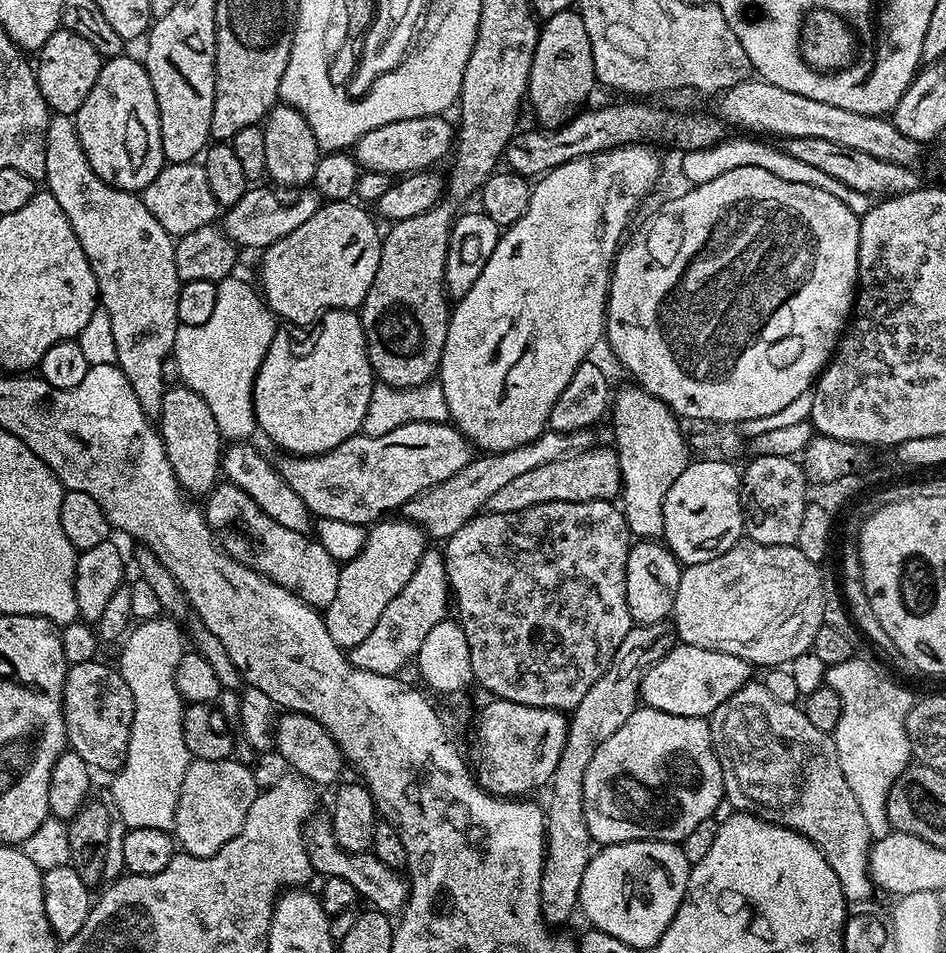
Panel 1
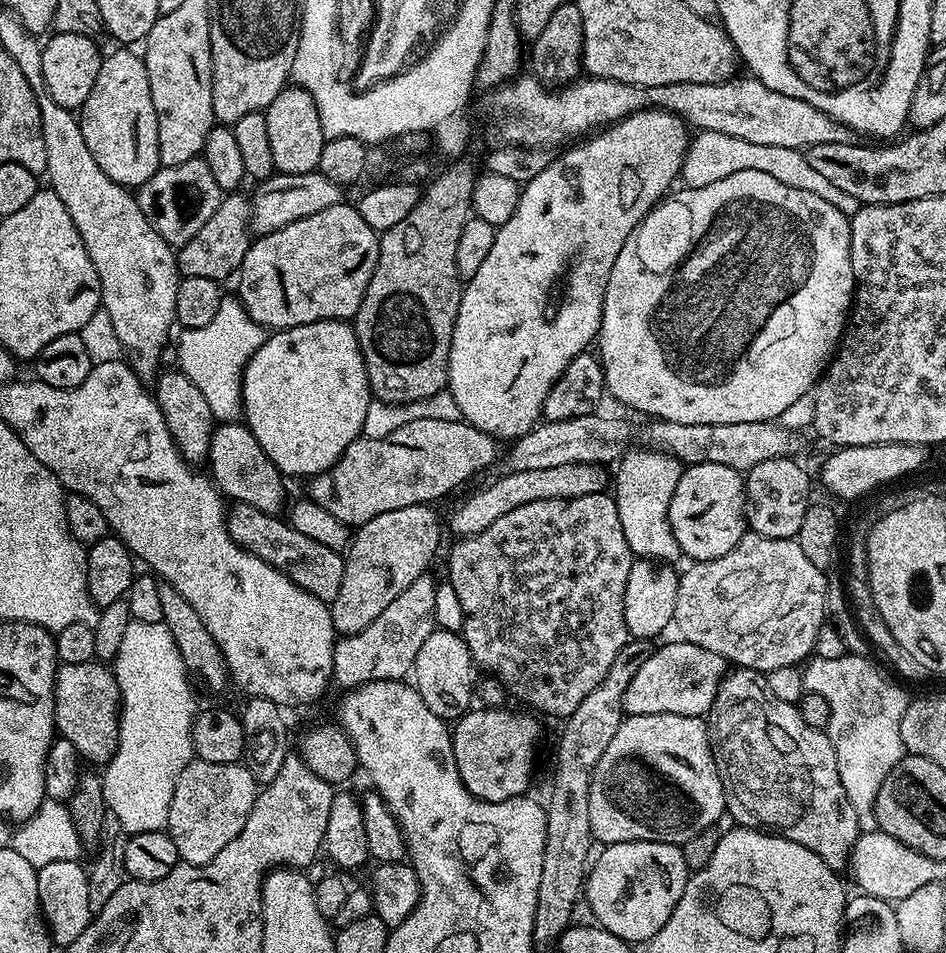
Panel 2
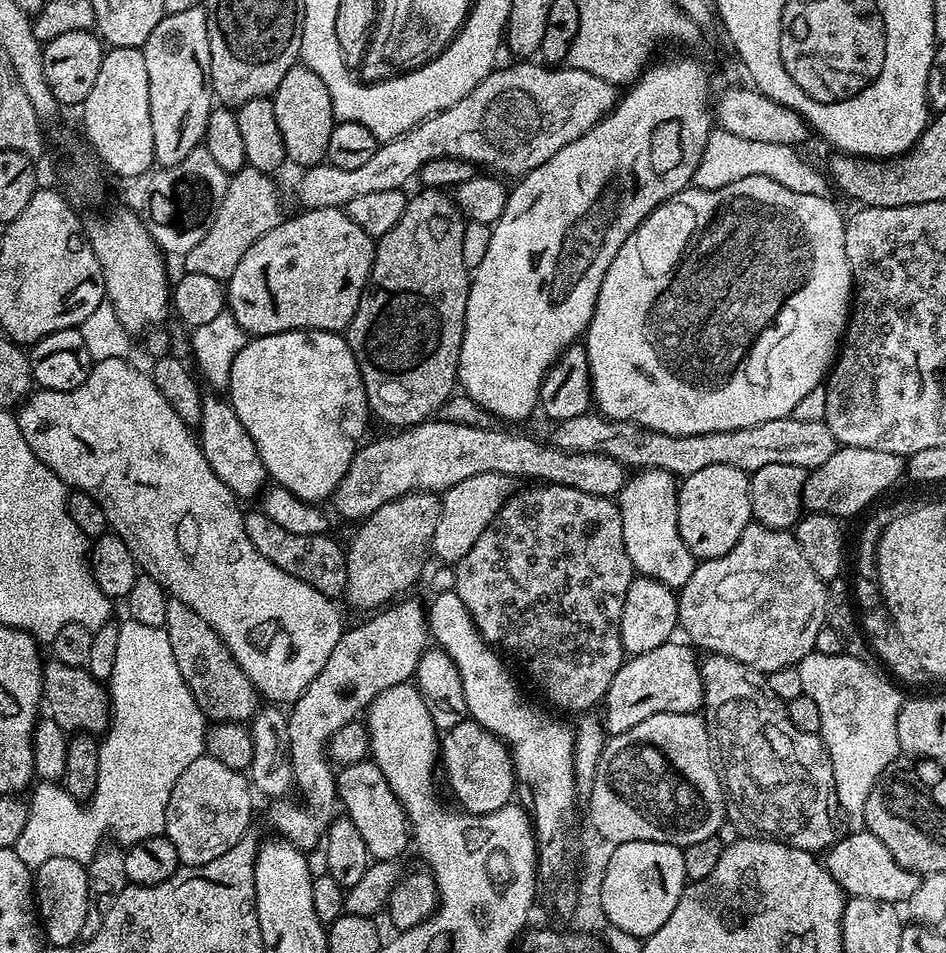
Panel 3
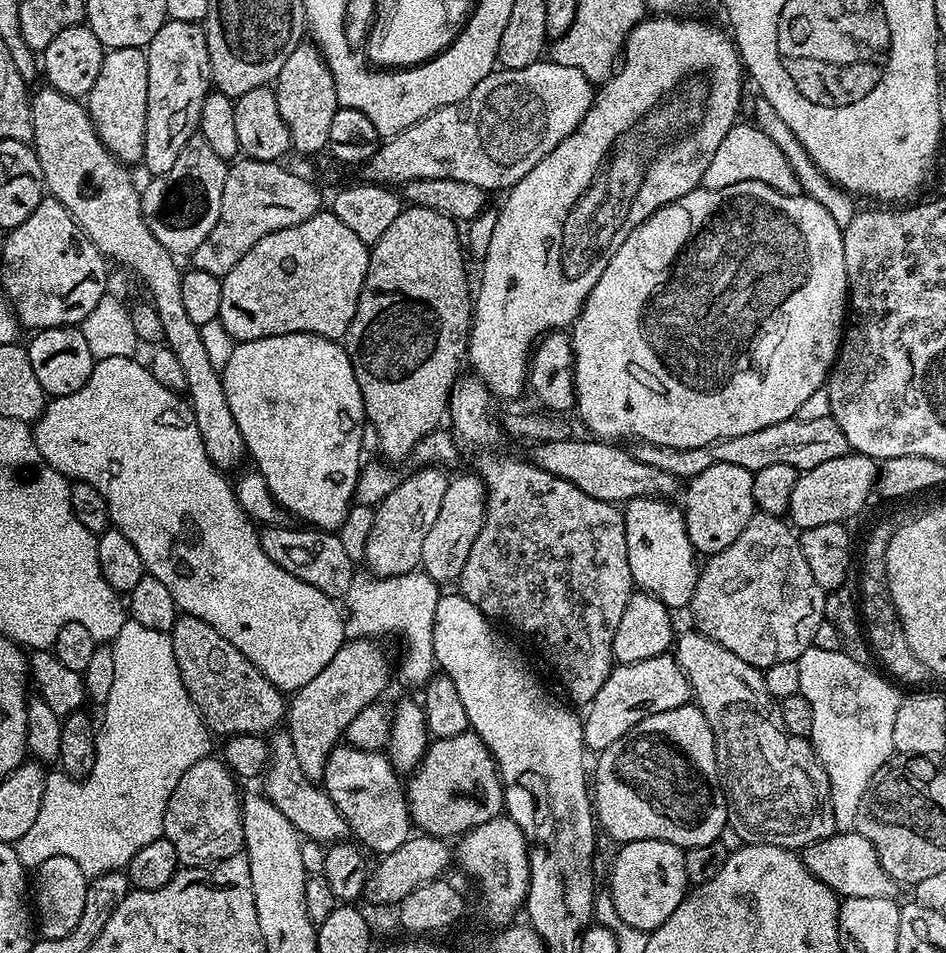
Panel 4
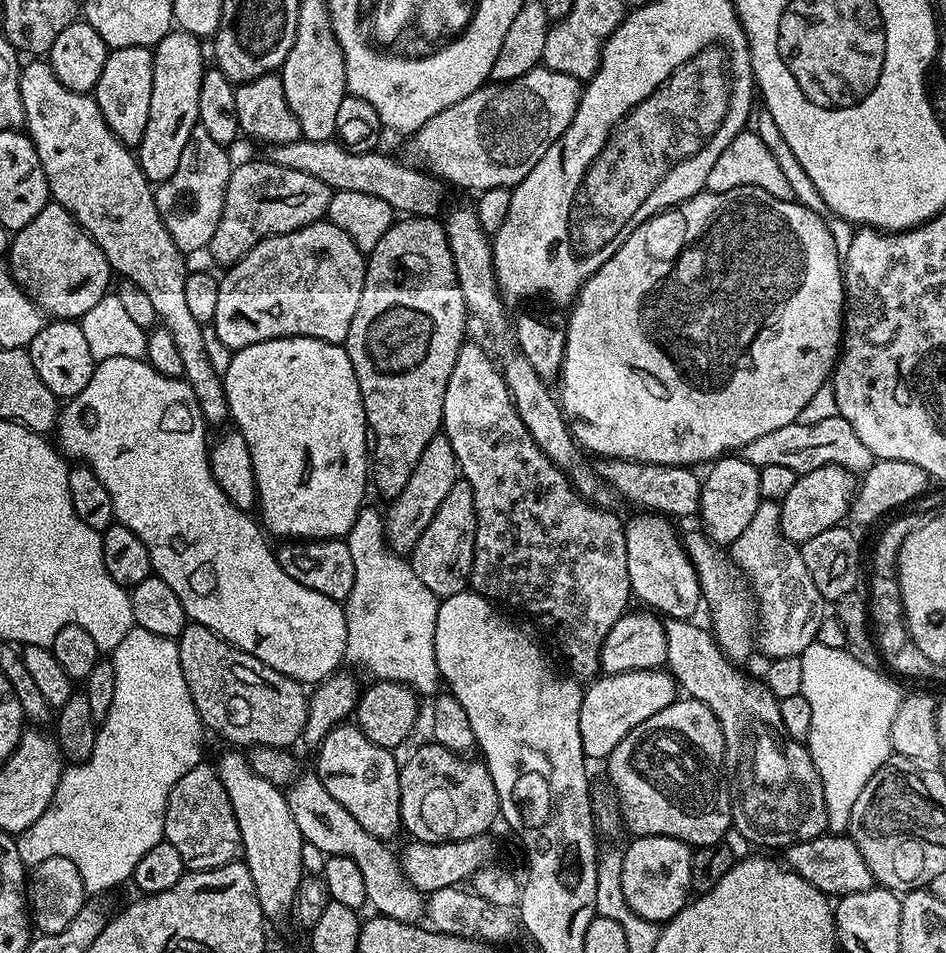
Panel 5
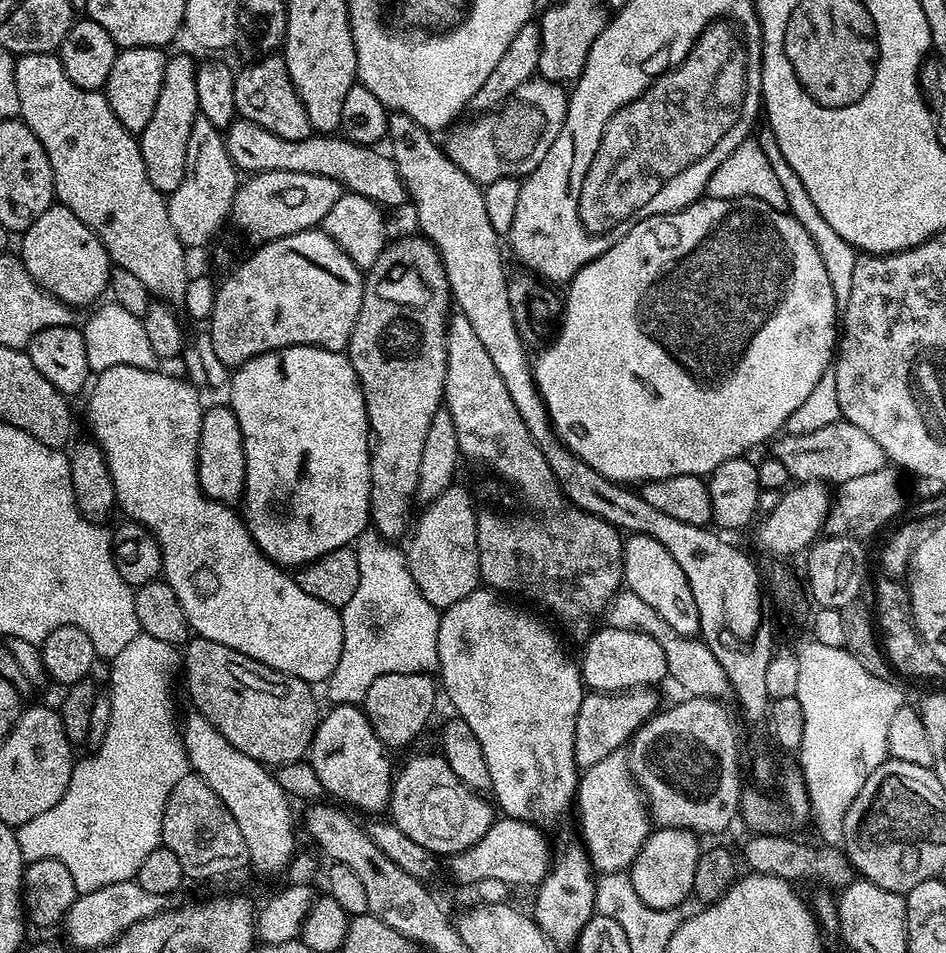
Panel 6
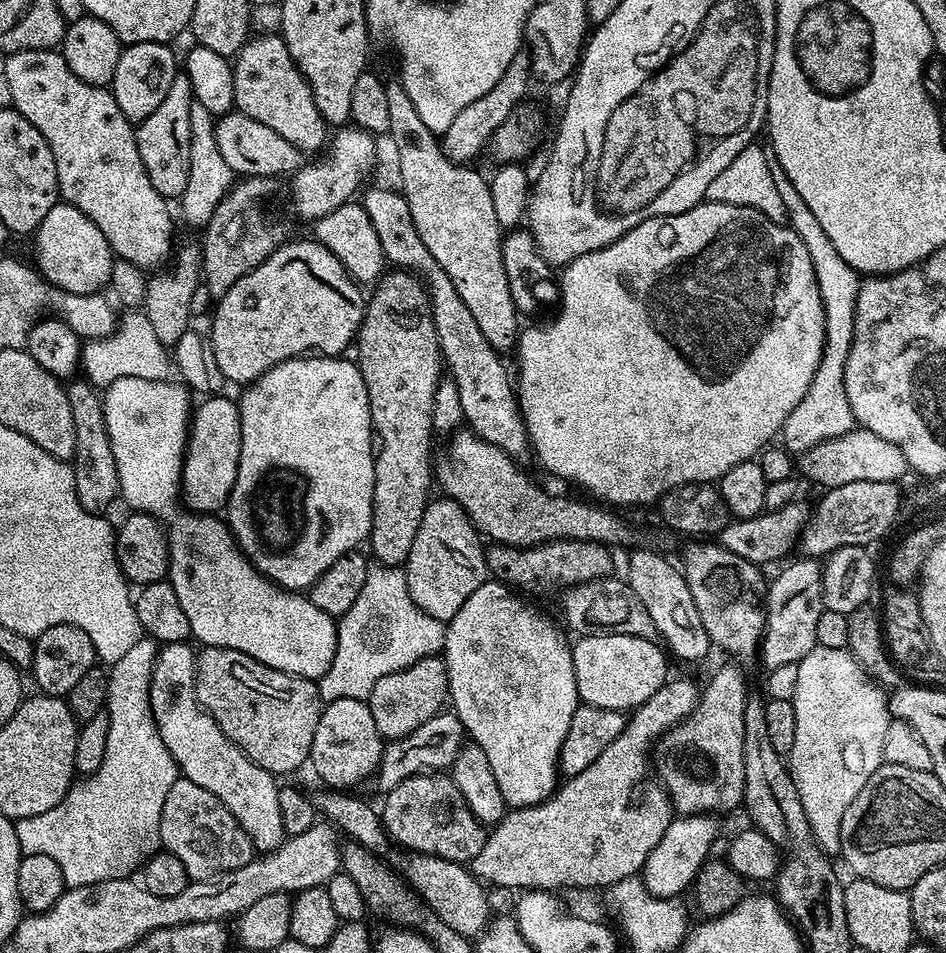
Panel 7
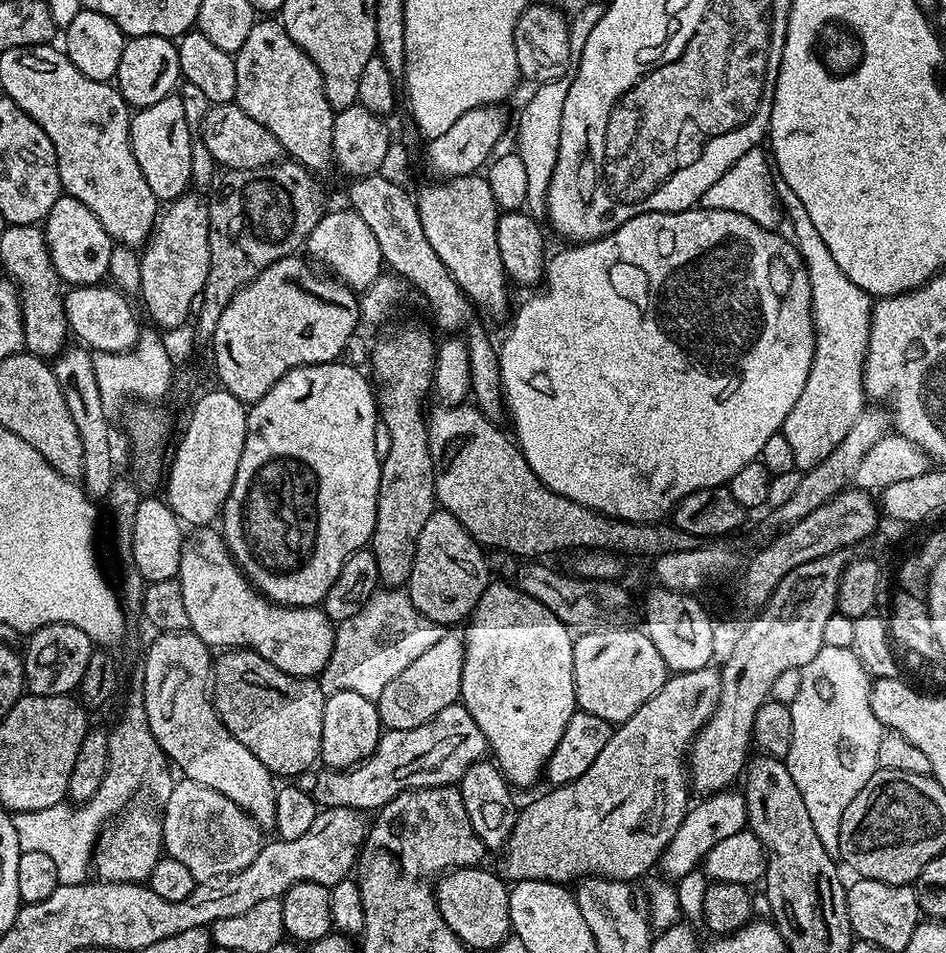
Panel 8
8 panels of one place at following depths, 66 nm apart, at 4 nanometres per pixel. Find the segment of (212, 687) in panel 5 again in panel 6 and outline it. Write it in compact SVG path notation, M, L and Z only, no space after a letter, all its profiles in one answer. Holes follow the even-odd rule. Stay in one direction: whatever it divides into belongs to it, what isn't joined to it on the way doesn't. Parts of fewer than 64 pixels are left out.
M193 635L182 648L182 672L184 668L184 684L188 687L188 696L197 713L205 716L210 723L242 754L254 758L265 766L289 764L295 760L305 759L316 726L320 722L321 709L316 709L316 696L313 685L297 676L287 676L284 672L274 670L238 650L230 650L230 646L222 646L222 642L210 642L206 638Z

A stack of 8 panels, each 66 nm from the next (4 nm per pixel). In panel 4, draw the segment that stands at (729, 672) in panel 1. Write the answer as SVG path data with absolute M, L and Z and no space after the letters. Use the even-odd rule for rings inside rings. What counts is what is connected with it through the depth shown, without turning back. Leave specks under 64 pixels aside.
M665 654L646 658L633 664L616 664L612 673L602 682L602 690L586 705L583 713L584 742L593 753L599 754L618 738L628 735L638 722L662 710L674 710L689 703L690 689L686 674L681 670L675 655Z

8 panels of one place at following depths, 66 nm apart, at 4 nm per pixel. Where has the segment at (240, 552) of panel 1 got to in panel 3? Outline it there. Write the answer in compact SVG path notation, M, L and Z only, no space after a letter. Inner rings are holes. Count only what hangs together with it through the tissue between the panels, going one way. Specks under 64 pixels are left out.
M263 510L252 513L249 511L244 517L244 529L250 542L254 542L258 554L270 558L270 562L274 562L278 570L286 570L286 574L294 574L294 578L306 582L306 586L318 590L323 596L340 598L345 595L347 586L345 549L342 544L340 548L338 541L331 540L331 535L290 534L290 530L282 530L278 522L270 522L270 518Z

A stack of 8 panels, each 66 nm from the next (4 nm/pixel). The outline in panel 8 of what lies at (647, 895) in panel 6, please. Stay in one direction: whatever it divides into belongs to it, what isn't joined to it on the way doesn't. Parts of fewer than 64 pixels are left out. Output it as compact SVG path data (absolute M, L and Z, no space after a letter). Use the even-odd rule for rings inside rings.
M725 790L723 792L714 792L703 797L701 804L693 803L688 809L688 817L678 826L678 834L670 838L670 846L660 855L659 871L664 871L665 877L670 876L688 876L692 871L701 867L704 855L707 854L722 838L730 838L730 834L738 834L745 831L748 822L748 803L744 800L744 793L740 790Z

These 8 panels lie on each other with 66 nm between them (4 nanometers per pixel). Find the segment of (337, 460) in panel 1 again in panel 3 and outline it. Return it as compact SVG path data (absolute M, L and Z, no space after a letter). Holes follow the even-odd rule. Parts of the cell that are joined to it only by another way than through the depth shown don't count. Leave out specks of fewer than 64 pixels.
M429 418L423 424L393 431L393 436L384 436L381 440L369 439L363 446L357 447L342 482L335 490L337 514L361 522L380 506L394 502L400 496L412 492L442 494L465 478L487 472L513 478L526 476L536 482L561 484L586 494L609 498L622 490L626 468L614 458L601 452L567 452L551 443L539 444L532 436L515 436L512 432L499 432L488 427L451 424L443 418Z

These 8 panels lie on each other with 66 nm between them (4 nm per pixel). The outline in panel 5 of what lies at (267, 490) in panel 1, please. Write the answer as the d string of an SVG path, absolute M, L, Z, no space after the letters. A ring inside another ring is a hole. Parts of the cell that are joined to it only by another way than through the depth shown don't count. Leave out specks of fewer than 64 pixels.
M36 58L31 62L25 63L20 69L20 93L22 94L22 106L24 107L24 124L30 139L34 142L34 146L38 150L38 158L42 162L42 170L46 174L46 182L48 183L48 191L51 199L72 214L72 217L79 222L82 227L92 235L92 241L95 242L102 250L102 254L106 254L106 262L112 268L113 273L117 277L123 278L129 284L137 284L143 292L150 298L156 311L159 323L166 329L170 330L170 334L174 337L174 342L178 345L178 354L181 355L182 366L184 370L183 377L188 381L194 390L195 397L199 400L199 408L203 412L205 421L209 424L220 424L229 417L228 400L225 397L225 388L221 373L210 362L209 352L206 350L206 341L204 340L205 325L198 322L198 318L190 315L190 309L186 303L186 278L188 277L189 265L184 265L186 260L185 253L181 252L180 247L174 242L174 238L170 238L170 234L166 230L166 226L162 222L162 218L158 214L158 206L156 205L156 194L153 185L148 183L146 174L142 174L140 169L140 161L137 153L133 151L127 144L123 144L116 135L110 130L110 126L106 124L106 118L102 118L102 110L98 110L95 99L91 95L83 92L75 92L66 86L62 86L62 82L58 82L58 78L54 74L54 70L43 59Z

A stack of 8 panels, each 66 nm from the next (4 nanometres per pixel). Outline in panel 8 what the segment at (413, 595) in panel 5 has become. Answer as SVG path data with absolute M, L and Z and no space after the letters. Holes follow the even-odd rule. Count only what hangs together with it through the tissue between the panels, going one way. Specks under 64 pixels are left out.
M390 587L373 592L358 614L339 621L335 629L330 662L326 662L318 677L320 688L325 697L342 690L354 690L354 694L374 701L392 679L398 678L414 658L426 654L445 633L441 624L426 618L415 608L407 591Z

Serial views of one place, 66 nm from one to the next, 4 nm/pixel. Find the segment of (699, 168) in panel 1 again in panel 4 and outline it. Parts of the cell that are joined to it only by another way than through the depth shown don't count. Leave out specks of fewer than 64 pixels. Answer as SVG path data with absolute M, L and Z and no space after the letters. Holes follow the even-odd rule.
M737 122L726 138L722 138L714 158L710 158L702 184L705 188L725 188L747 180L766 182L766 186L774 186L774 190L787 196L799 196L802 192L794 170L790 170L786 154L782 154L782 150L778 150L778 146L774 146L774 142L770 142L770 138L755 123Z

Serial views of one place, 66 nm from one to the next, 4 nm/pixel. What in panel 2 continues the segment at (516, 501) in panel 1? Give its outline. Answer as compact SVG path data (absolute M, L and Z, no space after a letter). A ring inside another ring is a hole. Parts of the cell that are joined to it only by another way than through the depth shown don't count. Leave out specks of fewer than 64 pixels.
M567 464L566 466L550 466L550 470L518 470L500 474L497 480L481 486L472 492L452 512L446 524L452 527L453 537L471 538L478 535L490 522L502 518L502 514L510 514L518 506L526 506L526 502L542 502L554 498L582 498L586 494L605 491L610 484L608 476L599 464Z

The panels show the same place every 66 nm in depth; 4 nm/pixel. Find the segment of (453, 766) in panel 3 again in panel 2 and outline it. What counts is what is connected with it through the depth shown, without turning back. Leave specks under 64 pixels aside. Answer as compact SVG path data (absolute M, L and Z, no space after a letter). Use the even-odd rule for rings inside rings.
M476 706L473 707L465 716L460 717L455 721L454 727L451 729L452 734L452 749L454 750L454 762L458 766L458 774L460 780L466 786L466 790L470 790L470 794L476 800L485 800L486 802L506 802L506 798L514 798L515 796L525 795L529 791L528 787L532 784L532 763L536 760L536 743L540 740L540 724L535 720L535 715L524 712L507 712L507 707L504 706Z

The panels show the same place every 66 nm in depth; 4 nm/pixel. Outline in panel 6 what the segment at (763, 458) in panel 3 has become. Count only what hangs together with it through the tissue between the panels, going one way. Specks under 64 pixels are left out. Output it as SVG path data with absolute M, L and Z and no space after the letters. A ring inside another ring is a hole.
M843 418L808 434L781 435L771 448L771 459L782 462L789 477L796 482L821 480L828 486L839 486L850 478L859 478L862 474L874 474L886 464L882 446L878 446L878 442L874 442L874 438L866 434L866 430L858 430L858 426Z

